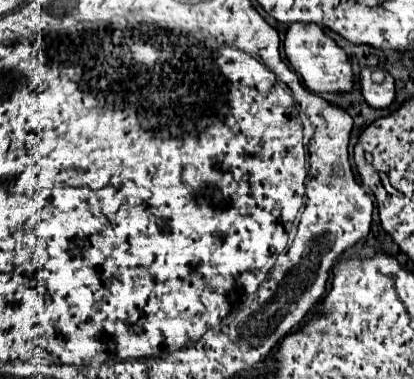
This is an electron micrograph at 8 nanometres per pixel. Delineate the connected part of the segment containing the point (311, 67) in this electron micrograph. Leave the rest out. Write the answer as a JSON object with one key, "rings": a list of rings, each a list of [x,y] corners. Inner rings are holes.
{"rings":[[[292,23],[286,31],[284,51],[290,65],[298,75],[302,75],[312,93],[342,93],[352,89],[354,79],[346,53],[316,23]]]}

